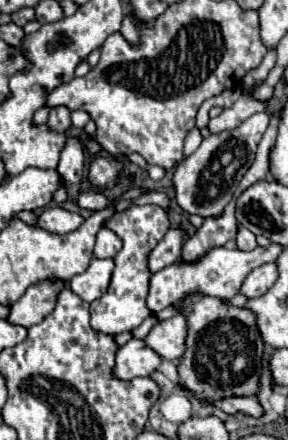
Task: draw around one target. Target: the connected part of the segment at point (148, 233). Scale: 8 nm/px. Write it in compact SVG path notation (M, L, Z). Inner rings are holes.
M133 204L127 210L115 212L111 218L107 218L105 226L123 240L123 248L115 256L115 270L111 276L109 290L101 298L91 302L91 326L97 332L117 336L121 332L131 332L147 316L151 316L151 310L147 308L147 294L149 294L147 286L149 286L149 278L153 276L151 270L147 268L149 254L161 242L161 238L165 236L171 224L163 208Z

